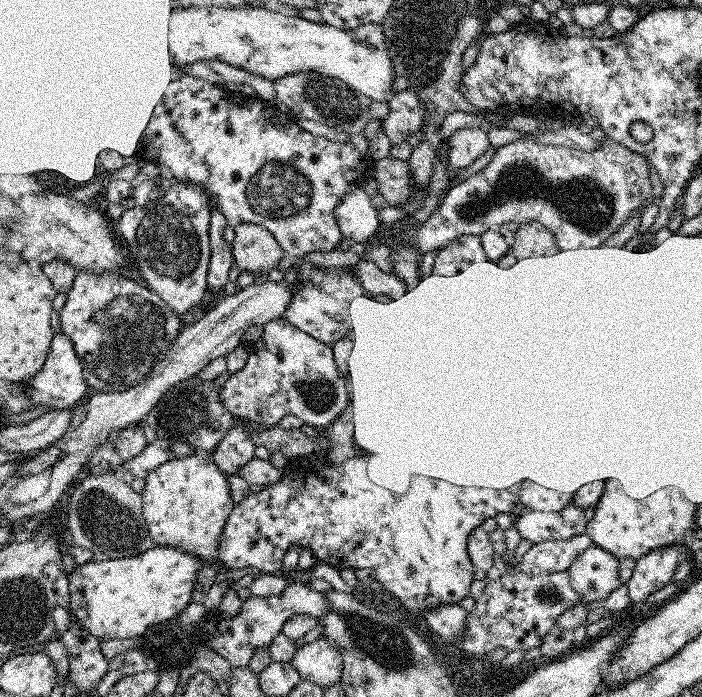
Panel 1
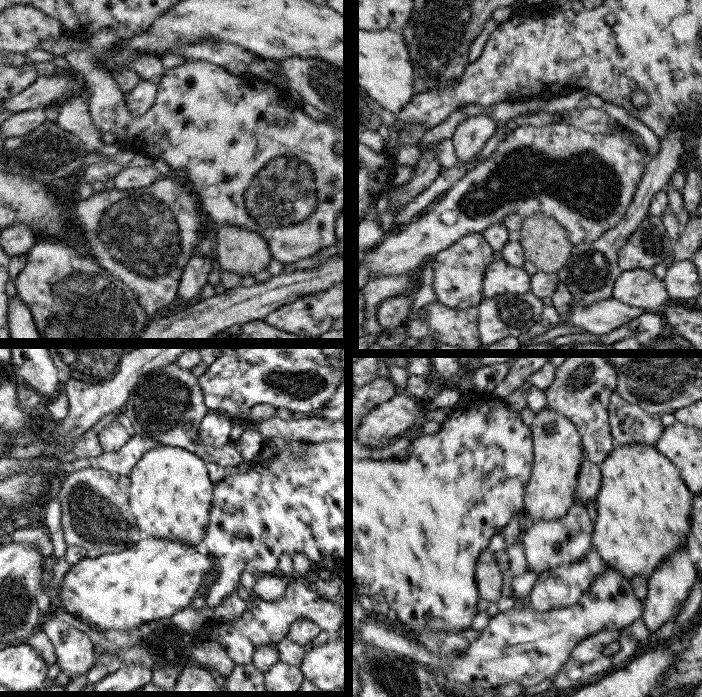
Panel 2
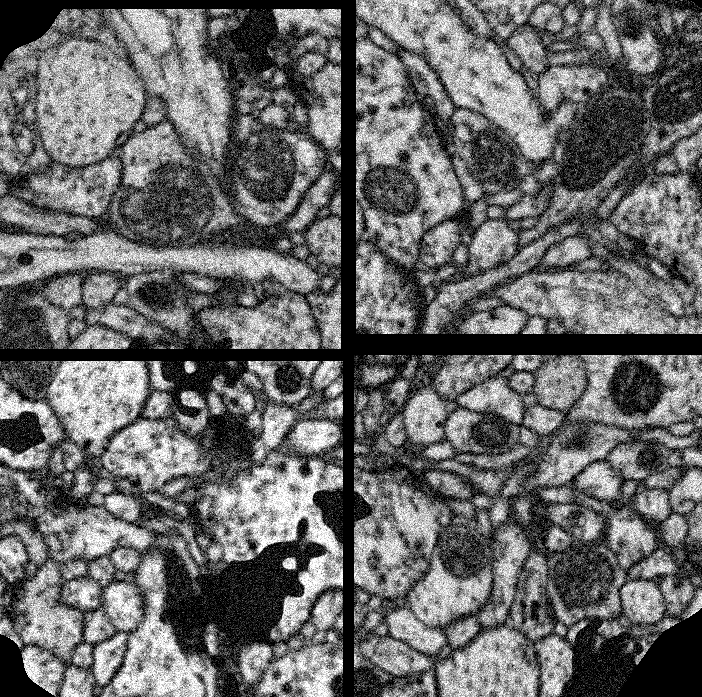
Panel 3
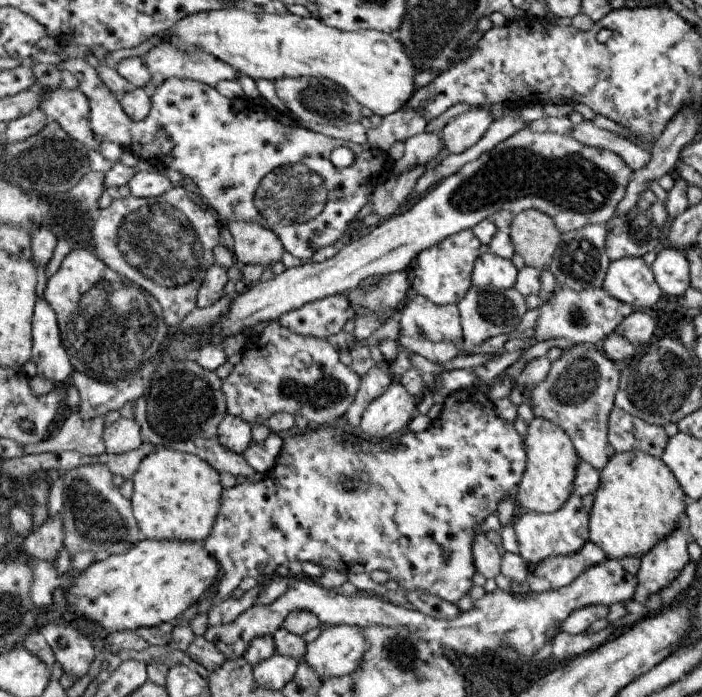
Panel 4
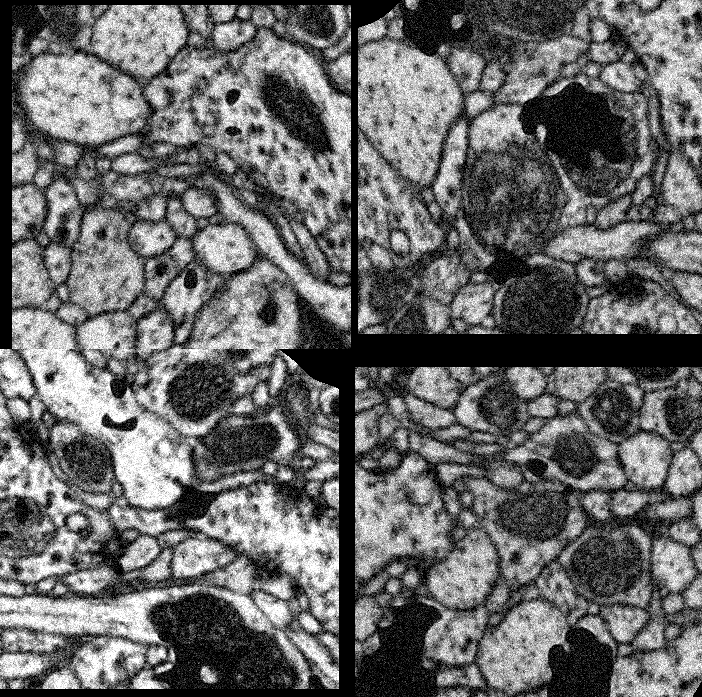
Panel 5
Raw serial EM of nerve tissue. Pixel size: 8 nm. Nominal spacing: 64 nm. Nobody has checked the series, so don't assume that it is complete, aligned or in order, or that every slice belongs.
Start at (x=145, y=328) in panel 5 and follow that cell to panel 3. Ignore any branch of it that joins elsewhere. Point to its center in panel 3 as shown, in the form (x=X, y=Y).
(x=77, y=695)

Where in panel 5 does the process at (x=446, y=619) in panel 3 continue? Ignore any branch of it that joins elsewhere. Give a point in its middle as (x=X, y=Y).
(x=466, y=581)

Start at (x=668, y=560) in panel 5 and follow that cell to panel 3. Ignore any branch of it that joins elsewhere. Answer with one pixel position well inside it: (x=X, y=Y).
(x=642, y=601)

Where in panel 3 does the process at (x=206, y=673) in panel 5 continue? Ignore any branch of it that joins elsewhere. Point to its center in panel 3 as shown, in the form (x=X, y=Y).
(x=562, y=381)

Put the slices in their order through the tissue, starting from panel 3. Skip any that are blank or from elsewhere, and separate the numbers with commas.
3, 1, 2, 4, 5

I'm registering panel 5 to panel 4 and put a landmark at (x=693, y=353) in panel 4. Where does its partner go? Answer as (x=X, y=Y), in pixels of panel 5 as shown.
(x=652, y=557)

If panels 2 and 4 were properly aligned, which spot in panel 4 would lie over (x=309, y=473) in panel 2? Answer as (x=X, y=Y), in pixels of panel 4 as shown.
(x=322, y=488)

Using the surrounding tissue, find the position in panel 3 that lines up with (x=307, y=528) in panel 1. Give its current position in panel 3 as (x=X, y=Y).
(x=195, y=477)

